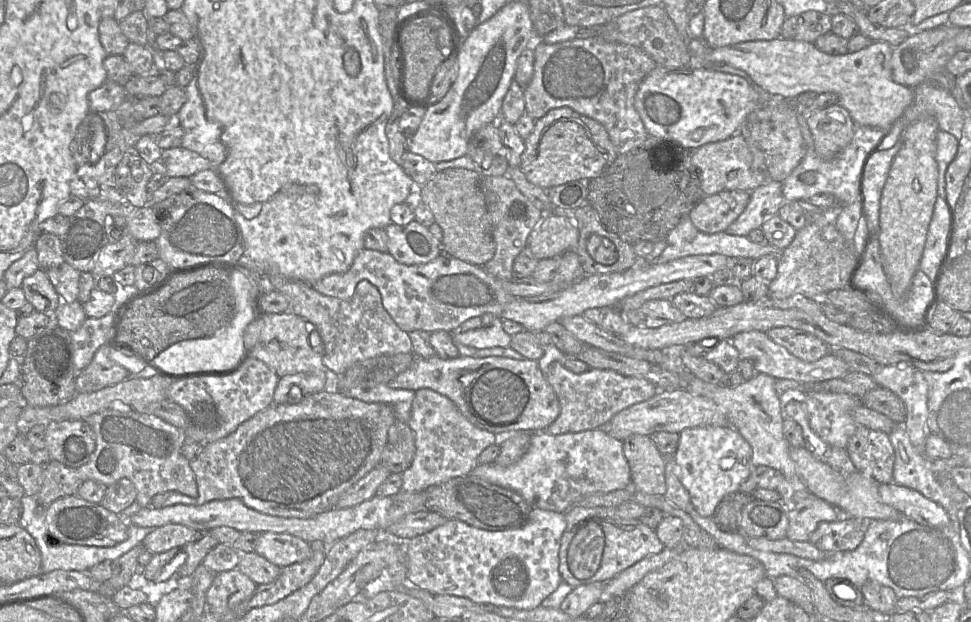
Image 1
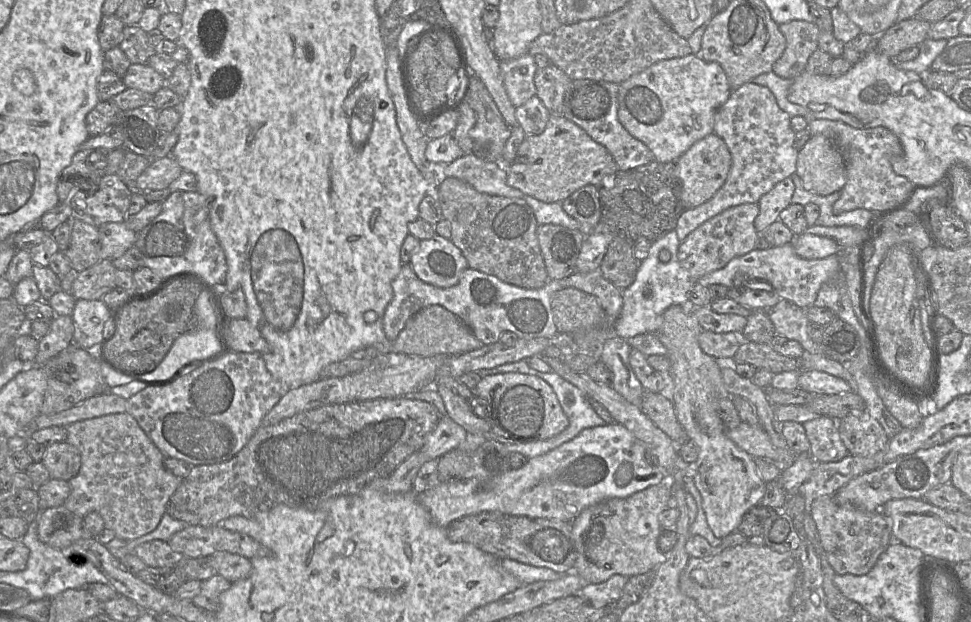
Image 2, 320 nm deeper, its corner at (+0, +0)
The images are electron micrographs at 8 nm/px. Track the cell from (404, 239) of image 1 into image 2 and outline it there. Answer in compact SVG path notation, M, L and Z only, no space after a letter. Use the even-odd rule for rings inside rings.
M438 235L420 240L409 264L420 280L439 288L455 285L462 272L469 268L453 242Z

